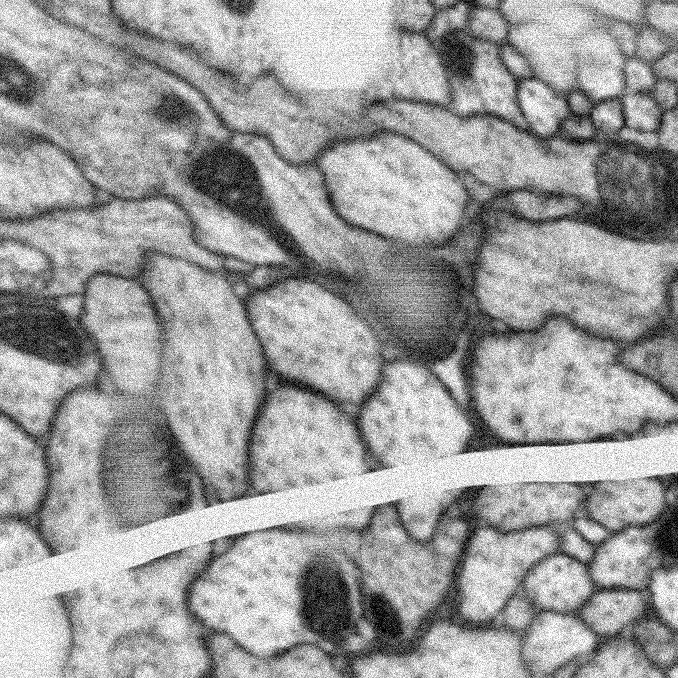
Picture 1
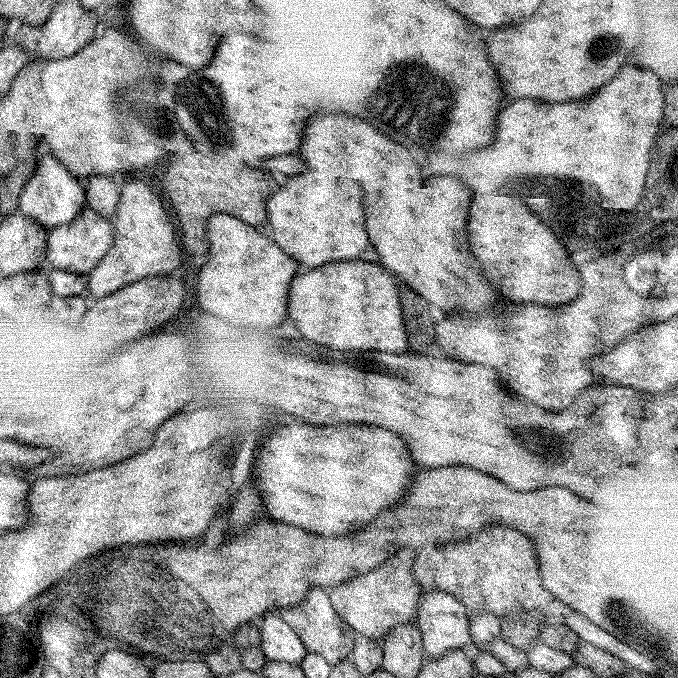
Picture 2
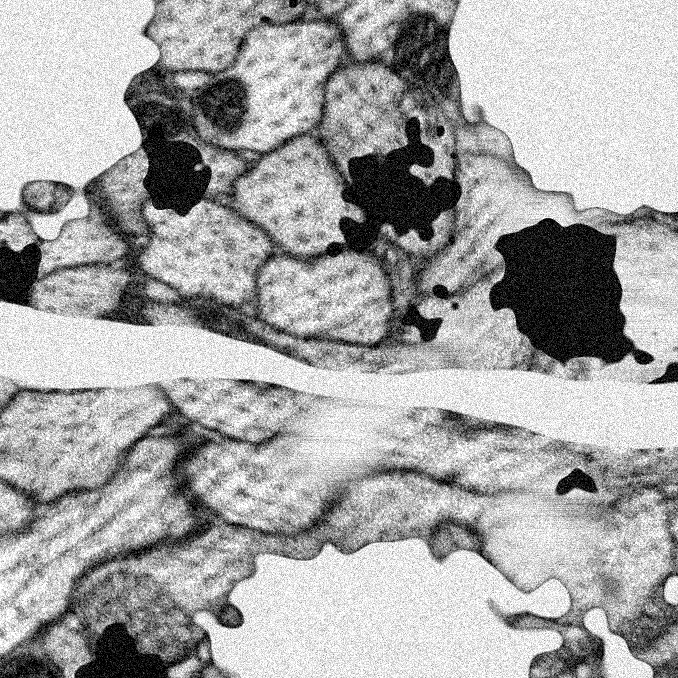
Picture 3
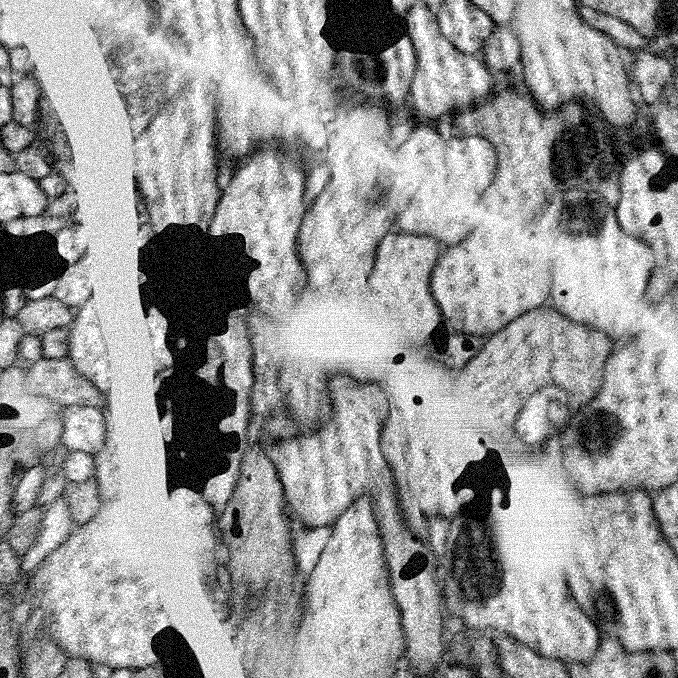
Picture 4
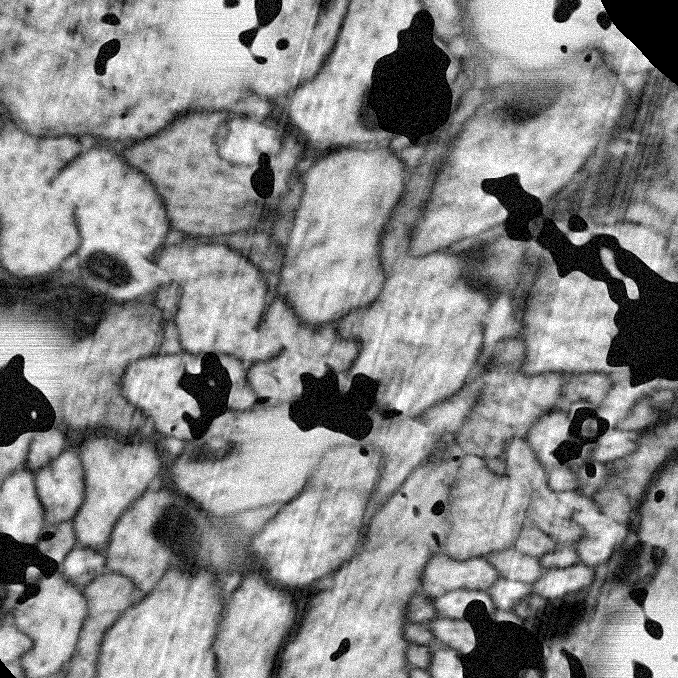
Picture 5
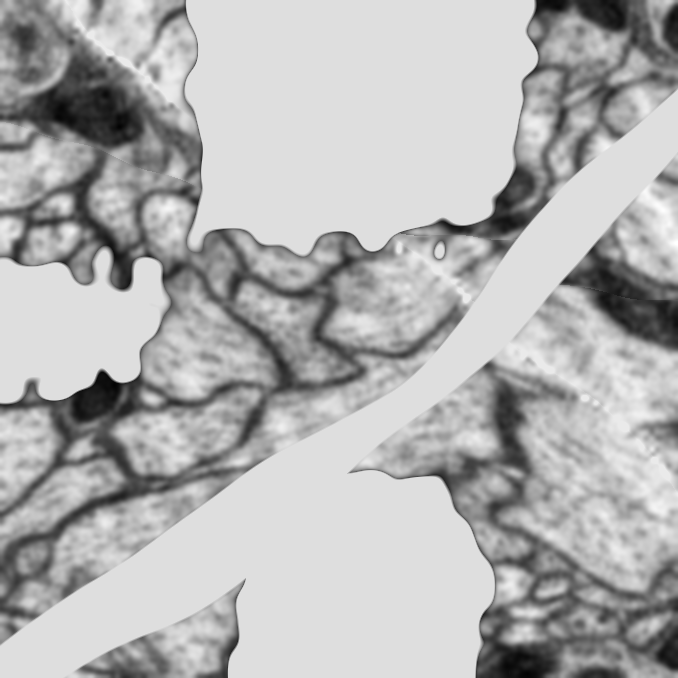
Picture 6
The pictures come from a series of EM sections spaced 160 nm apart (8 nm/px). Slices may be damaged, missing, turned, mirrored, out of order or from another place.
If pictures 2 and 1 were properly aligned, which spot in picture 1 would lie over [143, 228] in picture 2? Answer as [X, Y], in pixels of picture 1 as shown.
[508, 568]

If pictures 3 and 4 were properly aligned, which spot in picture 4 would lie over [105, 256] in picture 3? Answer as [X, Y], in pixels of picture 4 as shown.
[432, 105]

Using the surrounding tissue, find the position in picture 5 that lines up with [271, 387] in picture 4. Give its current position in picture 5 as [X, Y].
[432, 378]

